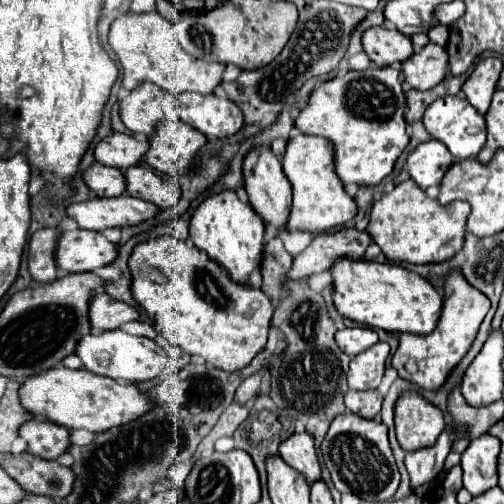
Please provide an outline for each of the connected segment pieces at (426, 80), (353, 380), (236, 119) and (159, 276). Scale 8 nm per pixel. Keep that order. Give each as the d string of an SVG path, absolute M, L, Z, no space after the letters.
M428 42L420 52L402 62L402 74L414 90L430 90L446 76L446 64L446 48Z
M378 342L376 346L354 356L350 360L350 370L348 370L350 390L378 388L384 376L384 364L386 364L388 352L390 352L390 346L386 342Z
M184 92L178 96L176 112L182 122L210 138L224 138L242 128L242 112L230 98L216 94Z
M158 236L140 242L130 254L128 268L132 274L132 298L150 316L152 328L170 344L180 346L186 354L198 354L220 370L236 372L248 366L250 360L266 346L270 320L274 314L272 300L260 288L234 282L216 260L208 258L206 252L196 250L192 242L182 242L174 236Z

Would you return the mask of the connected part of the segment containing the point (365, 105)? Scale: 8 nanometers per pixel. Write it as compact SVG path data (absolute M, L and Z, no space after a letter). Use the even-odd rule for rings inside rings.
M370 66L362 72L346 72L318 84L306 108L300 110L294 128L302 134L322 136L334 146L334 168L344 184L374 186L386 178L396 158L408 144L404 124L404 90L396 66Z

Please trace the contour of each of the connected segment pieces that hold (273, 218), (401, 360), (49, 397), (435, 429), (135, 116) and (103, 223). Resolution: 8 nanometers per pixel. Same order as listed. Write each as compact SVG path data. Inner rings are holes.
M254 146L244 156L242 172L244 172L244 186L246 186L248 200L250 200L252 208L260 214L260 218L264 222L274 224L278 230L282 230L288 220L288 212L290 212L290 204L292 204L292 188L288 186L288 178L284 176L282 166L280 166L276 154L272 152L272 148L270 146Z
M450 268L444 282L444 304L436 328L430 334L400 334L400 344L392 358L392 366L398 368L400 378L412 380L428 390L442 386L448 372L462 360L490 308L490 300L464 278L460 268Z
M64 366L50 368L40 376L28 378L22 384L18 396L20 404L24 404L28 412L68 430L84 428L90 432L104 432L108 428L126 424L128 420L136 420L136 416L142 416L150 408L148 398L130 382L118 382L108 376L92 374L84 368L70 370Z
M408 390L408 392L402 392L396 400L394 426L396 426L396 436L398 436L400 446L406 452L412 452L416 448L426 448L428 444L436 442L440 428L444 428L444 412L440 408L436 408L432 402L428 402L422 394Z
M142 82L126 98L120 100L120 118L134 134L150 136L156 122L164 120L162 114L162 88L152 82Z
M122 194L116 198L92 198L86 202L74 202L66 208L66 214L86 230L104 230L112 226L132 226L152 218L160 208L146 200Z

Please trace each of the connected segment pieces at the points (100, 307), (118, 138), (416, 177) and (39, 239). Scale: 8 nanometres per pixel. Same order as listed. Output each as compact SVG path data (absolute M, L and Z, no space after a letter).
M94 292L88 304L88 316L90 316L90 326L92 330L116 330L120 324L138 320L138 312L114 298L110 298L104 292Z
M112 132L96 144L94 158L100 164L126 170L128 166L138 164L146 150L148 150L148 142L140 142L130 134Z
M428 140L418 144L406 158L406 168L410 178L422 190L426 190L428 186L440 184L444 172L452 162L452 154L448 152L448 148L444 148L444 144L440 144L438 140Z
M44 228L32 234L28 246L28 272L36 284L46 284L56 278L54 246L60 230Z

